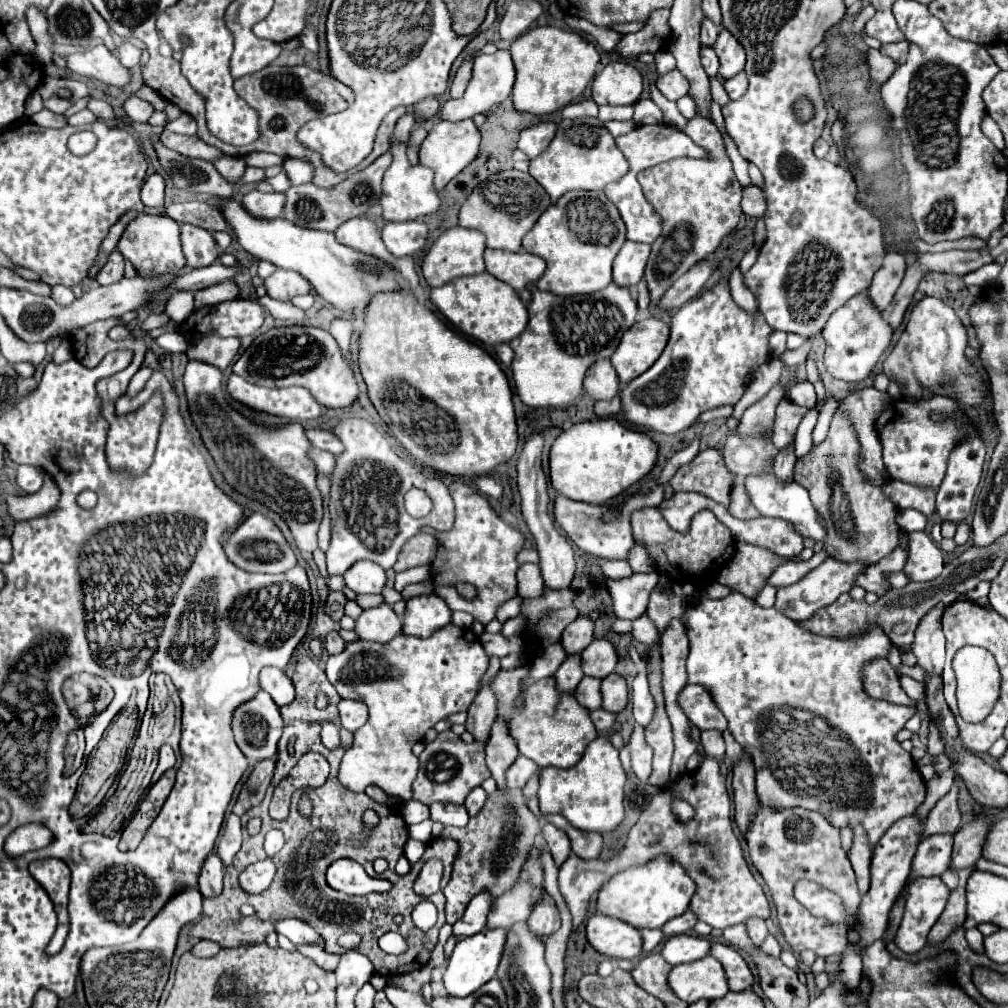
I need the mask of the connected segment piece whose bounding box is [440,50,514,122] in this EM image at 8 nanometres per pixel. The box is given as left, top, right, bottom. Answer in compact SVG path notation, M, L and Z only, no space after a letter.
M498 50L496 54L482 54L480 52L474 58L472 78L468 82L468 88L466 88L464 96L456 98L456 100L452 100L452 98L446 100L444 106L442 106L440 118L448 120L448 122L460 122L460 120L472 118L480 112L488 112L494 102L500 104L510 96L512 84L514 84L514 64L512 64L512 58L508 58L508 52L506 50Z

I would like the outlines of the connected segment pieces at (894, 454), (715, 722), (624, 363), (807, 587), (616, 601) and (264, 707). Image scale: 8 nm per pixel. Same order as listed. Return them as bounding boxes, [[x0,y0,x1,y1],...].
[[874,394,964,488],[680,684,728,732],[612,318,670,382],[774,558,866,622],[606,572,656,620],[232,690,282,764]]

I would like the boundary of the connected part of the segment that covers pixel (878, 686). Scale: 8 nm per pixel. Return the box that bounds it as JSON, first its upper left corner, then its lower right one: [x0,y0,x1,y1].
[862,658,916,706]

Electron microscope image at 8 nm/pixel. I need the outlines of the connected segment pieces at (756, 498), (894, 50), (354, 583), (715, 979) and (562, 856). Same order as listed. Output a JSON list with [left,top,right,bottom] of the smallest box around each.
[[744,472,826,542],[880,40,908,64],[344,560,386,594],[668,956,730,1004],[542,824,572,866]]

